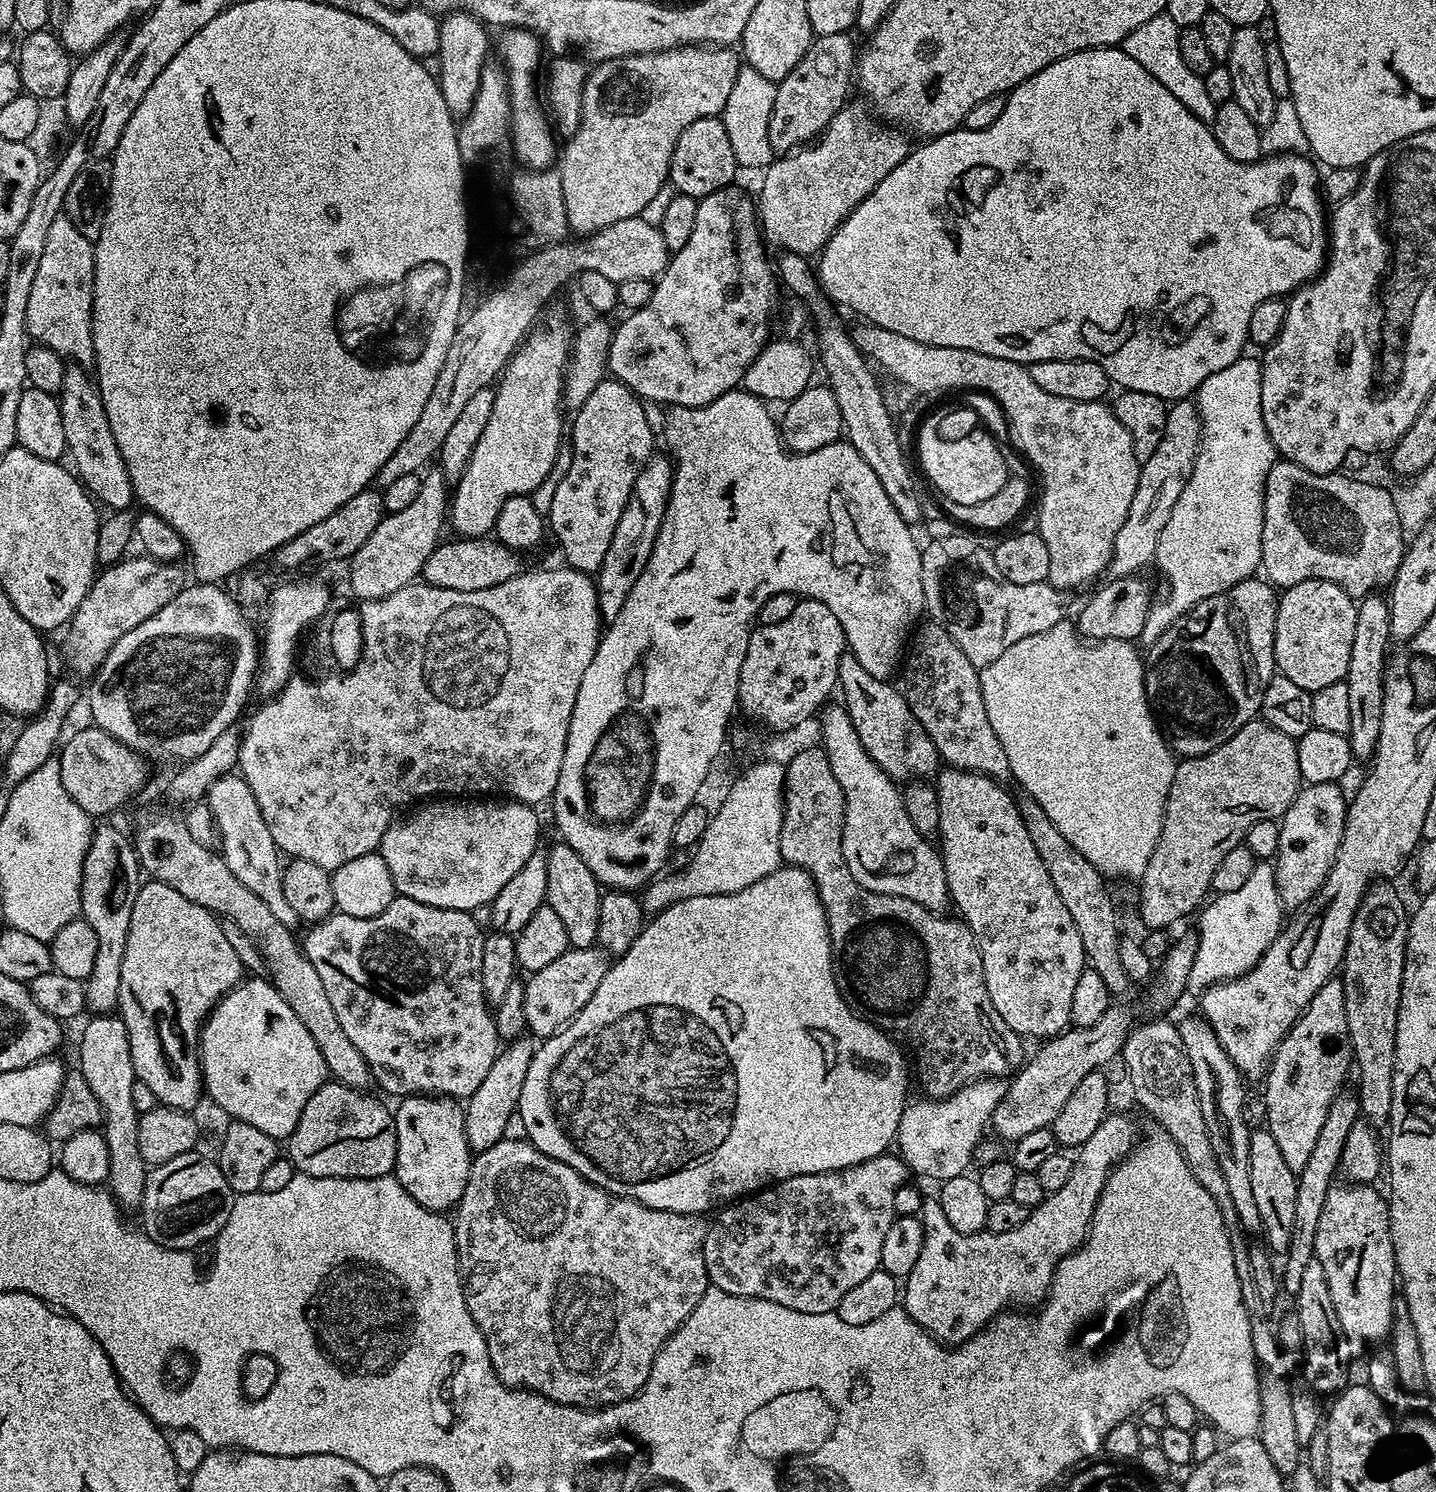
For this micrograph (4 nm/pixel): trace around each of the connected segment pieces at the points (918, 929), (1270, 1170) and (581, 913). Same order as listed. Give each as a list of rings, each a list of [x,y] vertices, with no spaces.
[[[823,747],[804,748],[801,752],[796,752],[792,756],[792,761],[787,761],[784,770],[784,817],[782,818],[782,834],[780,835],[780,858],[785,865],[793,868],[801,868],[810,874],[810,878],[815,882],[816,889],[820,895],[820,901],[826,914],[828,923],[828,937],[832,943],[832,954],[835,960],[834,971],[836,973],[836,985],[840,987],[840,993],[844,995],[844,1000],[853,1012],[863,1020],[868,1020],[881,1028],[883,1032],[895,1034],[903,1043],[908,1043],[907,1051],[912,1051],[911,1059],[916,1059],[914,1076],[920,1079],[920,1084],[924,1087],[923,1095],[933,1100],[945,1100],[948,1096],[955,1094],[959,1088],[966,1087],[967,1084],[976,1080],[988,1077],[1008,1078],[1013,1075],[1023,1065],[1026,1059],[1024,1052],[1025,1041],[1010,1026],[1006,1026],[1002,1014],[994,1010],[994,1002],[990,1002],[990,990],[986,990],[986,974],[982,974],[982,954],[978,950],[978,942],[974,934],[964,923],[963,919],[947,920],[949,917],[944,914],[937,914],[918,906],[918,902],[910,902],[906,898],[897,896],[887,896],[871,892],[862,887],[846,866],[844,855],[842,854],[842,830],[844,829],[844,795],[842,786],[838,784],[838,778],[834,778],[834,770],[830,770],[830,762],[826,758]]]
[[[1267,1130],[1253,1131],[1250,1135],[1250,1183],[1254,1189],[1258,1214],[1262,1218],[1260,1232],[1264,1236],[1263,1243],[1276,1254],[1288,1251],[1290,1233],[1294,1231],[1294,1206],[1298,1195],[1296,1178],[1297,1173],[1292,1172],[1282,1159],[1278,1142],[1274,1142],[1274,1134]]]
[[[556,842],[553,848],[547,849],[548,857],[546,858],[546,902],[558,913],[558,918],[564,925],[566,925],[566,934],[568,935],[569,945],[573,948],[591,948],[596,944],[598,938],[598,906],[600,905],[600,898],[602,895],[602,886],[590,874],[590,866],[586,866],[586,862],[582,862],[582,858],[578,858],[578,853],[570,847],[569,844],[563,842]]]

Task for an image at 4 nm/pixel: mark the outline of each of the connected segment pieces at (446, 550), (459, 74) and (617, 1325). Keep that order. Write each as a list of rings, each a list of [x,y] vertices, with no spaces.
[[[451,538],[440,542],[430,554],[423,568],[423,583],[438,586],[442,590],[490,590],[510,578],[520,575],[521,553],[514,548],[507,548],[495,538]]]
[[[468,10],[449,12],[440,20],[438,83],[453,118],[468,116],[474,106],[474,98],[478,98],[478,82],[482,82],[482,70],[490,58],[487,31],[484,21]]]
[[[527,1139],[500,1140],[490,1150],[473,1155],[472,1169],[466,1182],[466,1190],[460,1203],[454,1209],[456,1229],[456,1257],[460,1263],[460,1278],[464,1281],[466,1306],[482,1330],[484,1341],[490,1354],[492,1368],[498,1378],[508,1388],[522,1388],[525,1392],[536,1392],[559,1404],[569,1404],[575,1408],[609,1408],[637,1396],[642,1386],[650,1378],[654,1358],[662,1346],[680,1329],[680,1323],[702,1302],[702,1294],[709,1290],[708,1271],[704,1257],[704,1243],[709,1221],[695,1212],[667,1212],[654,1210],[637,1200],[616,1196],[604,1188],[592,1184],[578,1170],[542,1154],[529,1144]]]

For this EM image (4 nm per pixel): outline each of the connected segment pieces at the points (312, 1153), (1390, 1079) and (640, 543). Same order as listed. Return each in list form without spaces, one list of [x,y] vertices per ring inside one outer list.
[[[326,1082],[306,1102],[306,1110],[302,1110],[302,1118],[298,1118],[298,1126],[289,1134],[286,1147],[287,1159],[296,1167],[297,1173],[318,1178],[338,1178],[339,1180],[369,1180],[379,1176],[387,1176],[396,1167],[396,1117],[380,1100],[367,1096],[367,1091],[351,1088],[345,1084]]]
[[[1374,882],[1365,890],[1362,902],[1358,906],[1358,914],[1354,914],[1354,922],[1350,922],[1350,938],[1346,942],[1346,954],[1342,965],[1344,997],[1346,998],[1346,1026],[1352,1043],[1354,1076],[1356,1072],[1354,1094],[1360,1103],[1361,1117],[1377,1130],[1383,1129],[1383,1124],[1385,1127],[1392,1118],[1398,1006],[1402,998],[1402,974],[1404,973],[1410,919],[1410,908],[1404,905],[1399,890],[1392,884],[1395,883]]]
[[[654,454],[642,466],[634,482],[634,490],[626,502],[626,510],[622,510],[622,518],[618,518],[618,526],[614,526],[610,550],[606,550],[602,566],[594,573],[601,621],[607,622],[618,618],[618,613],[626,603],[626,597],[634,587],[634,582],[642,578],[642,570],[646,570],[646,562],[650,562],[650,550],[654,550],[654,542],[658,538],[658,530],[662,526],[662,518],[666,514],[672,489],[670,481],[674,468],[669,457],[664,456]]]

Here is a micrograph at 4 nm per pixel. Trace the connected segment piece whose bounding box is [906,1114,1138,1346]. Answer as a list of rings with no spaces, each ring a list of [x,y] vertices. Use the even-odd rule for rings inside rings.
[[[1115,1114],[1105,1116],[1102,1126],[1098,1126],[1098,1130],[1090,1134],[1089,1140],[1082,1147],[1075,1149],[1074,1170],[1070,1170],[1070,1179],[1063,1184],[1062,1190],[1047,1193],[1044,1201],[1029,1211],[1026,1222],[1022,1222],[1022,1226],[1014,1226],[1014,1230],[1005,1232],[985,1230],[974,1234],[958,1234],[958,1230],[950,1226],[939,1199],[925,1199],[922,1209],[924,1222],[922,1254],[918,1254],[918,1263],[906,1278],[908,1311],[915,1315],[925,1332],[937,1338],[948,1336],[947,1343],[955,1346],[965,1344],[971,1336],[987,1326],[994,1316],[1000,1315],[1007,1308],[1032,1310],[1043,1304],[1052,1286],[1058,1262],[1062,1262],[1062,1258],[1076,1251],[1088,1237],[1088,1227],[1094,1210],[1100,1205],[1100,1191],[1106,1186],[1108,1175],[1120,1161],[1128,1157],[1137,1143],[1134,1121]]]

